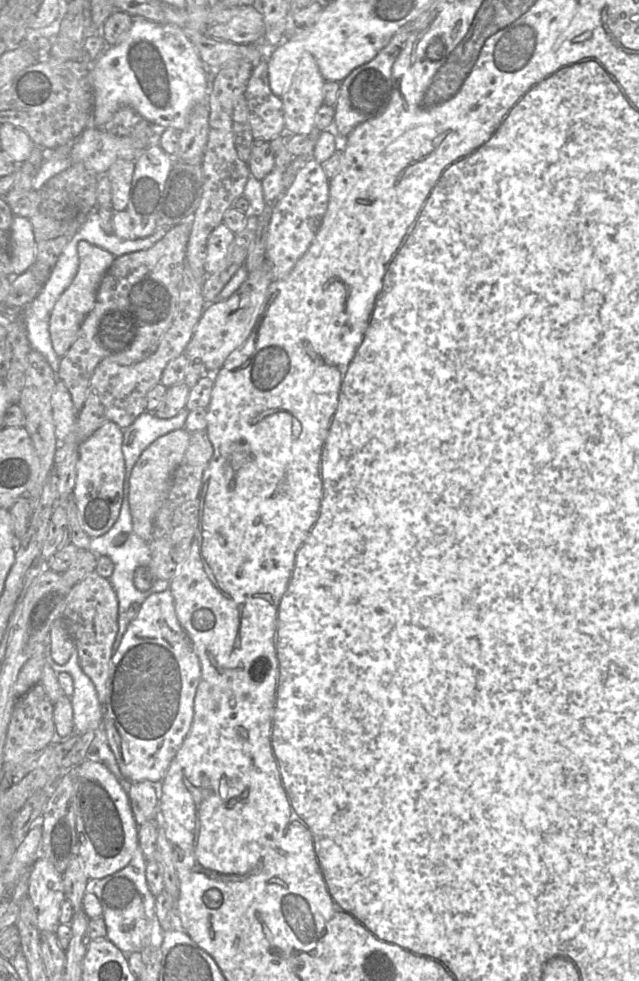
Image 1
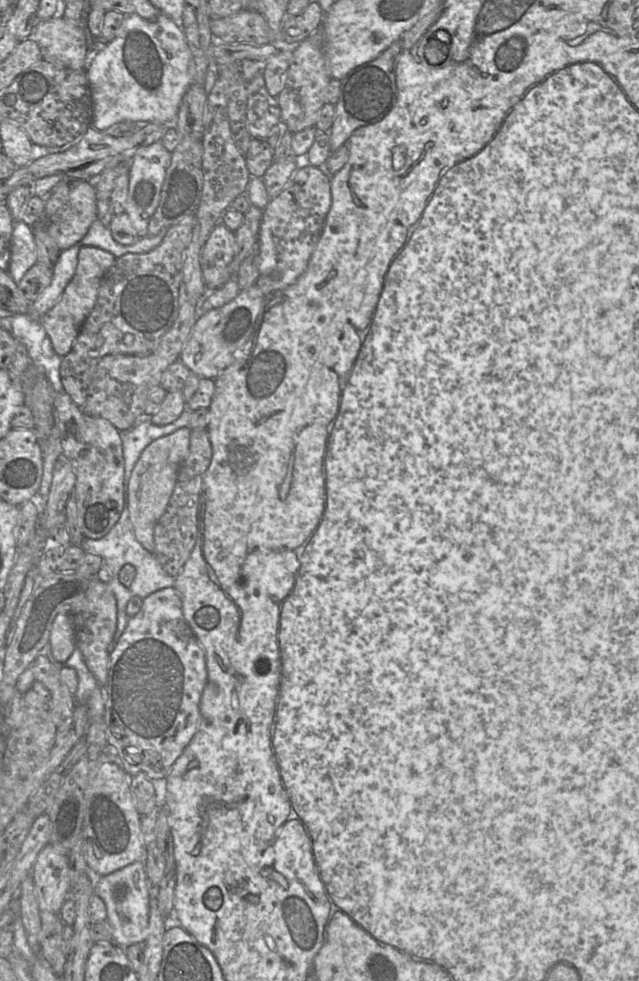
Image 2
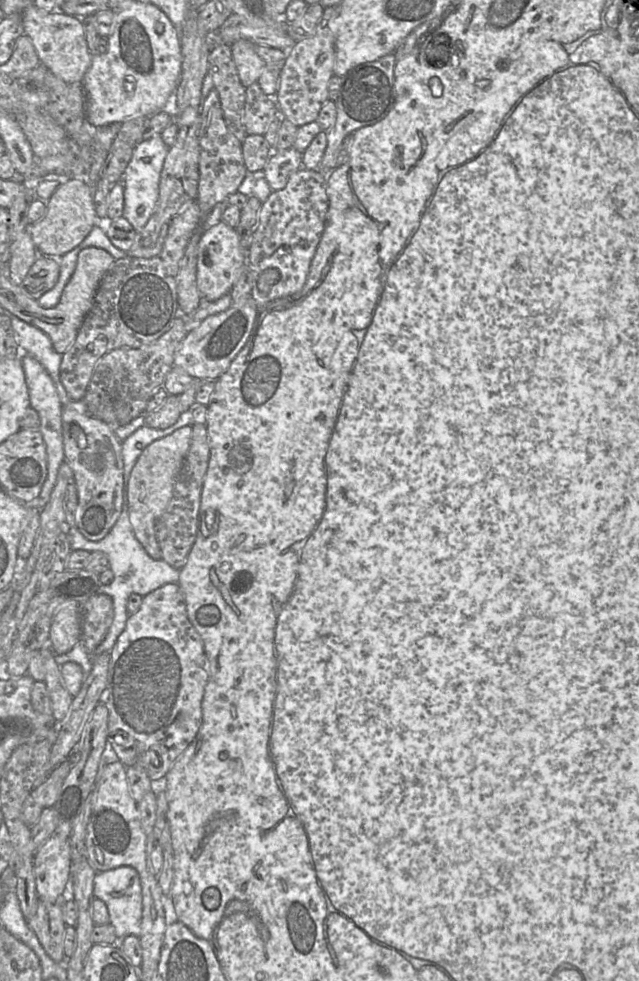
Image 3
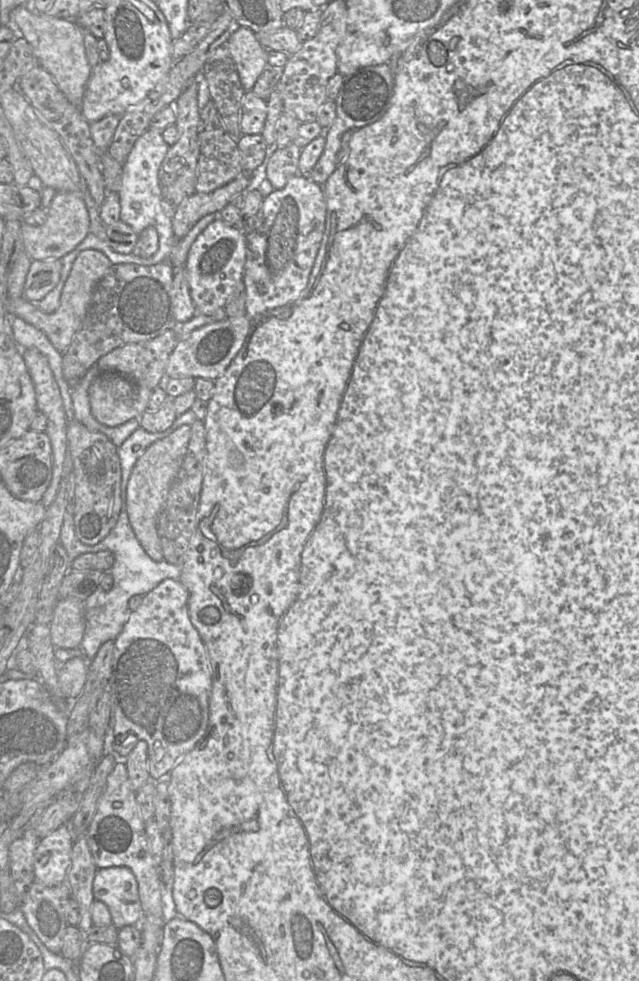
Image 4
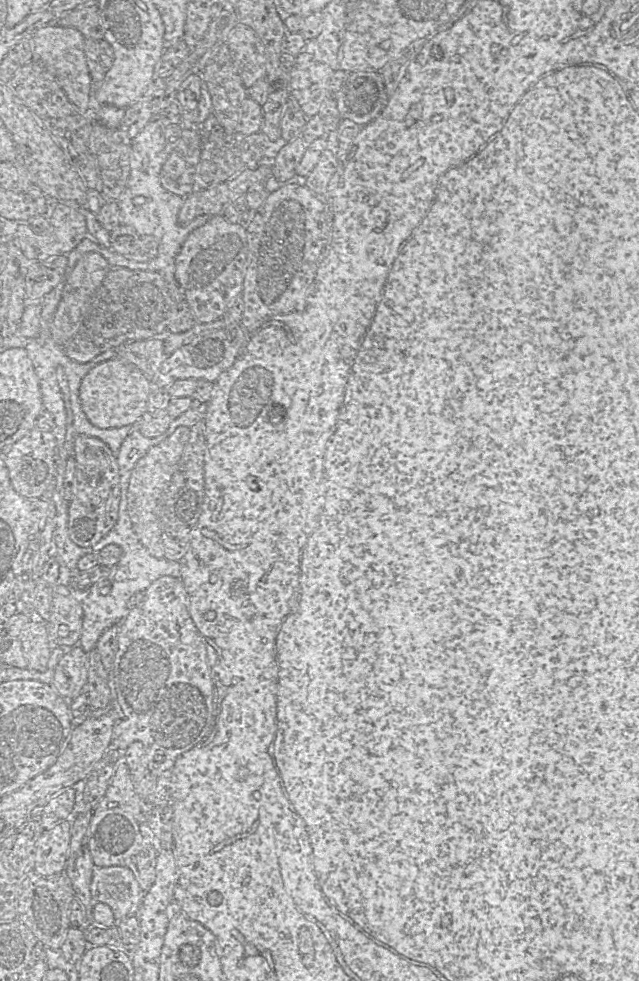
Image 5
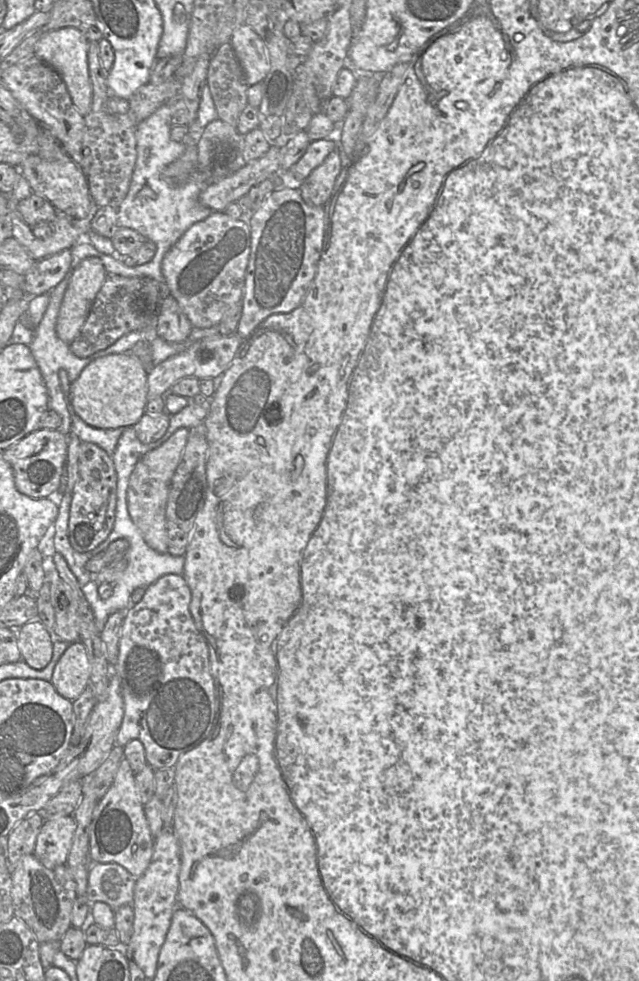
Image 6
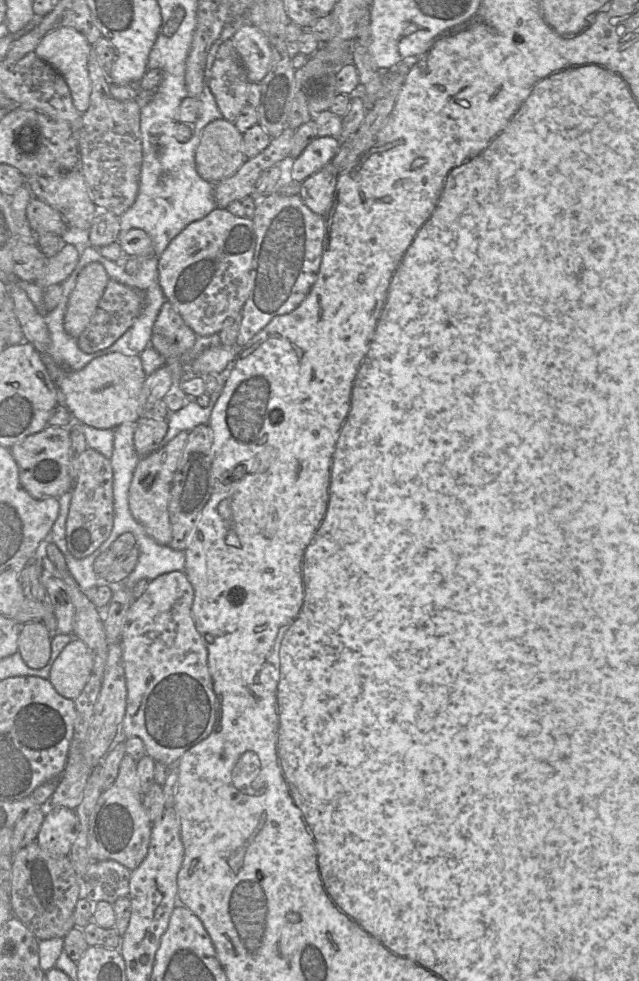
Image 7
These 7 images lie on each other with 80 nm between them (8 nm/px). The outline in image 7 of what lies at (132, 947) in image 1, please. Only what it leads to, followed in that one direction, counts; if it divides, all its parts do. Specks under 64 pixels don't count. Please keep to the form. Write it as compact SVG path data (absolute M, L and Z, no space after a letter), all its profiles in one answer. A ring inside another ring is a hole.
M92 860L80 878L79 898L113 904L119 897L128 896L131 872L115 860Z

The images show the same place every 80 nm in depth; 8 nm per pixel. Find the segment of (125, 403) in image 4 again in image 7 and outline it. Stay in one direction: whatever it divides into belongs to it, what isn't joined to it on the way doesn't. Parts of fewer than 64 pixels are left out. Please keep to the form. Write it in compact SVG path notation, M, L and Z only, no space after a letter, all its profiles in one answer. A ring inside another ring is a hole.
M109 353L91 360L78 371L61 372L56 387L76 423L97 429L115 429L141 417L140 396L146 378L138 355Z

